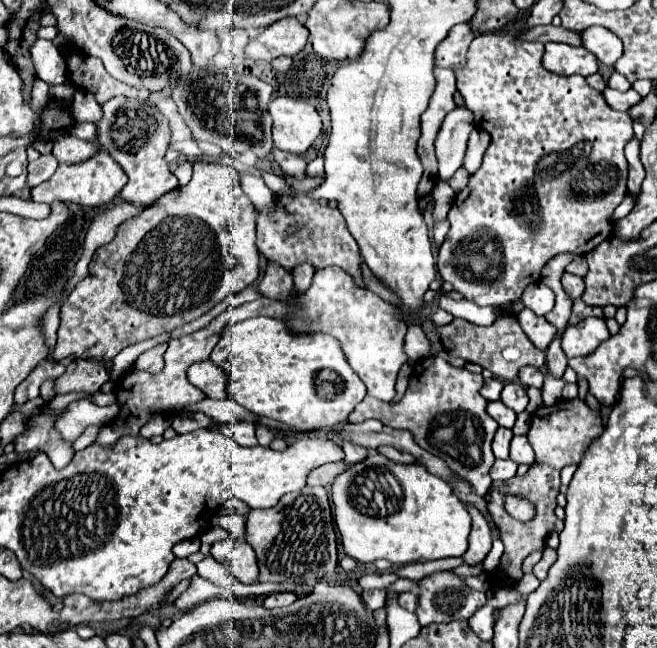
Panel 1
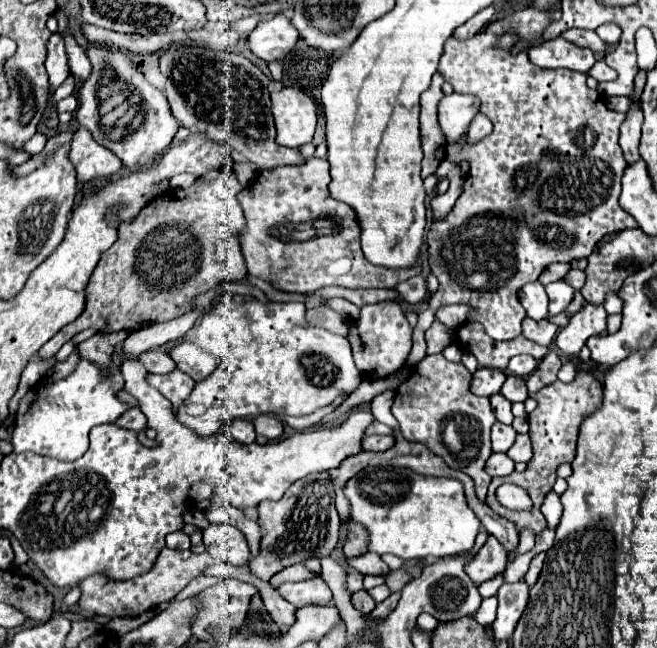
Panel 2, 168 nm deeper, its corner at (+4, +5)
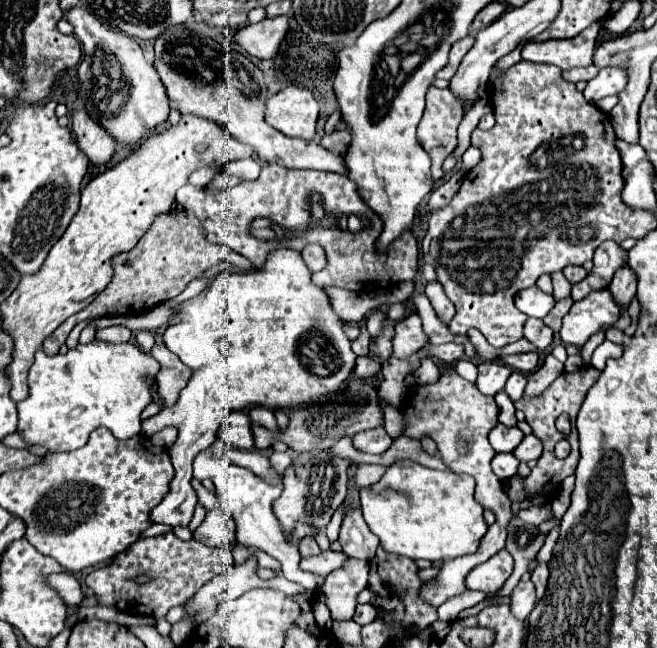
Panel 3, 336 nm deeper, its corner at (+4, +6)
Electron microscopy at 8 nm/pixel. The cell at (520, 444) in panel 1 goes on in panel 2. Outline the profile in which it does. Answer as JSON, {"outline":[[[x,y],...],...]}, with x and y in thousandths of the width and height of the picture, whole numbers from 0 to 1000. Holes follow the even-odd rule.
{"outline":[[[785,671],[782,687],[773,693],[773,705],[782,711],[807,711],[810,708],[810,687],[804,671]]]}

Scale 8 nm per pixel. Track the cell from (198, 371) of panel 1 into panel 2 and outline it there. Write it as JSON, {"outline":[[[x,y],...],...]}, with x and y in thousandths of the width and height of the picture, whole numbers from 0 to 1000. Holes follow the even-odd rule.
{"outline":[[[289,526],[268,529],[259,542],[259,551],[271,563],[271,569],[280,573],[283,579],[289,579],[295,588],[307,588],[317,579],[323,579],[323,573],[332,563],[320,545],[314,545],[311,539],[304,539],[301,532],[295,532]]]}

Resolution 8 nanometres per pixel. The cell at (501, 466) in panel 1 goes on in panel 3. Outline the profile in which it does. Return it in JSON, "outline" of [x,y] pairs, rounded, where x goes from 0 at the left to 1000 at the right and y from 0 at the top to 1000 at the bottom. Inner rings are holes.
{"outline":[[[755,701],[752,710],[749,710],[749,725],[752,731],[761,738],[761,741],[770,741],[770,738],[779,738],[785,735],[788,728],[788,710],[782,701]]]}

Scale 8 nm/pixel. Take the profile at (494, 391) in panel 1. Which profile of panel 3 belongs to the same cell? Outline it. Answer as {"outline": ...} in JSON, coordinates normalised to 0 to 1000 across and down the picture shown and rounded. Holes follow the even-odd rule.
{"outline":[[[731,559],[728,562],[728,586],[725,586],[725,596],[734,608],[743,608],[743,611],[755,611],[767,593],[770,593],[770,583],[779,577],[782,571],[764,559]]]}

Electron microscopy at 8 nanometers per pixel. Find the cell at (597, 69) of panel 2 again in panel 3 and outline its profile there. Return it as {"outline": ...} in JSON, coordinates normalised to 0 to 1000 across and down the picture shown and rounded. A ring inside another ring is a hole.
{"outline":[[[895,102],[895,105],[877,105],[877,108],[861,108],[861,111],[855,111],[855,117],[858,117],[858,123],[865,123],[865,127],[883,127],[883,123],[901,123],[904,117],[910,114],[910,108],[907,108],[907,102]]]}

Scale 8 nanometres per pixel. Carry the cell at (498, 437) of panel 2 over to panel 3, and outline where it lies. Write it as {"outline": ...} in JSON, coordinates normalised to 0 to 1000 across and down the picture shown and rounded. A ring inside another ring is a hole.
{"outline":[[[758,654],[749,667],[746,667],[746,685],[755,698],[779,698],[791,682],[795,682],[798,670],[791,660],[773,660],[767,654]]]}

